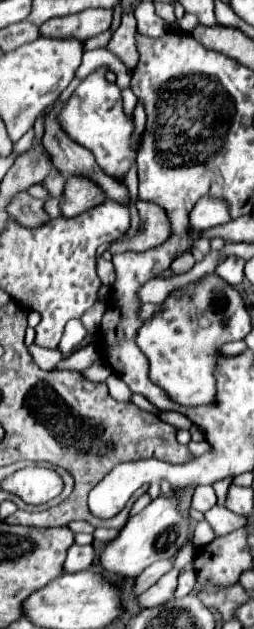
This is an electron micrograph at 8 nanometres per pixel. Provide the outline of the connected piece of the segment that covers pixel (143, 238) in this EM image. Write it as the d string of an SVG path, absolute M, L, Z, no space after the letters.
M137 201L135 205L137 205L139 215L141 215L141 229L131 241L113 243L109 247L109 251L113 255L125 253L125 251L149 251L149 249L165 243L173 233L169 219L159 205L147 203L147 201Z

